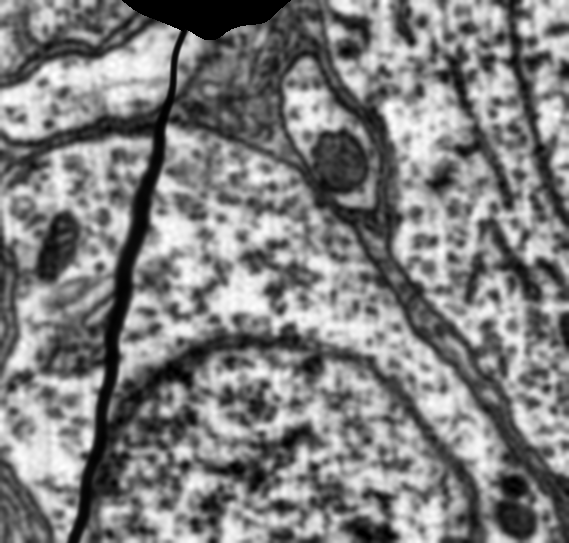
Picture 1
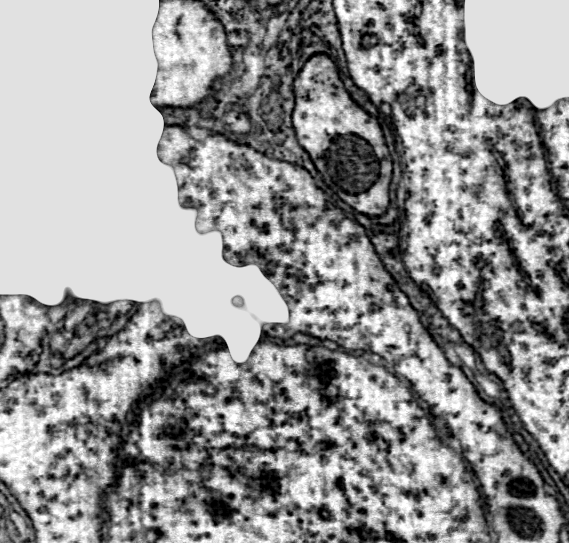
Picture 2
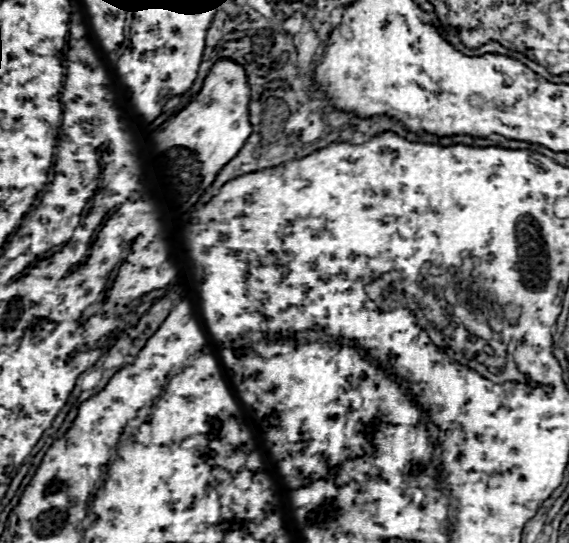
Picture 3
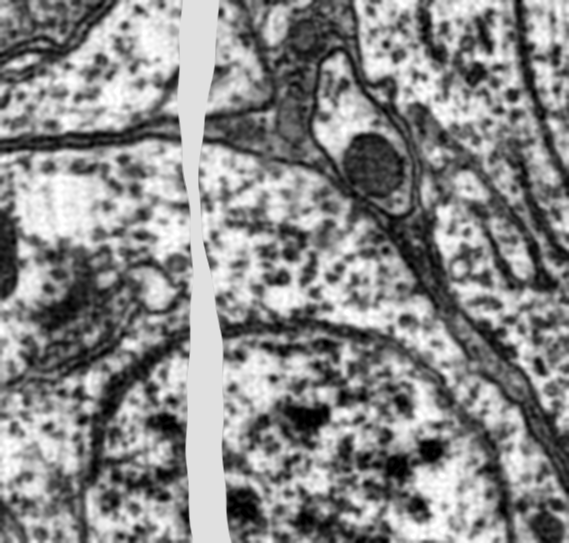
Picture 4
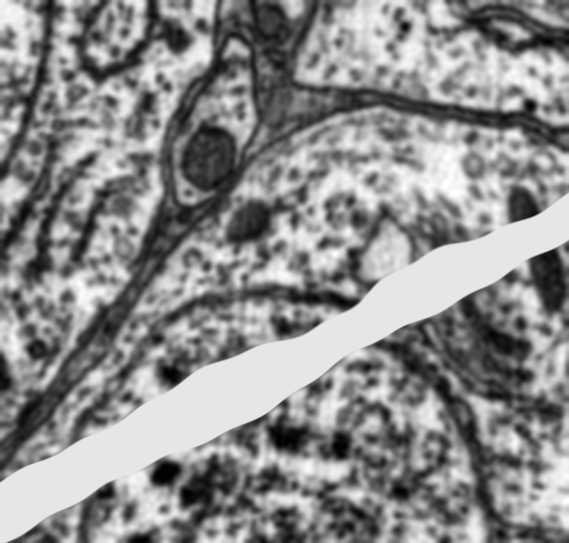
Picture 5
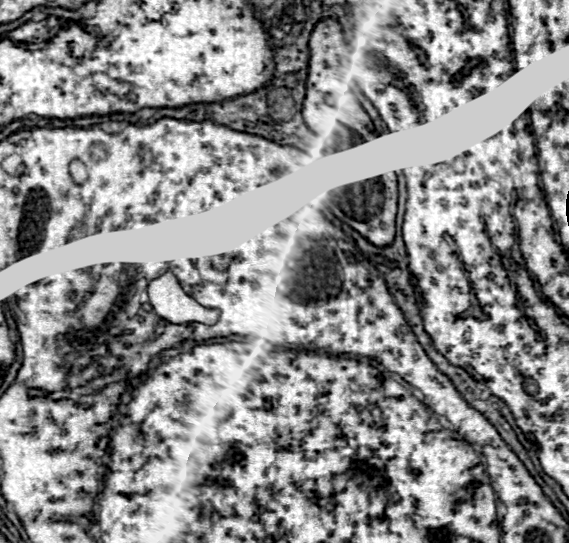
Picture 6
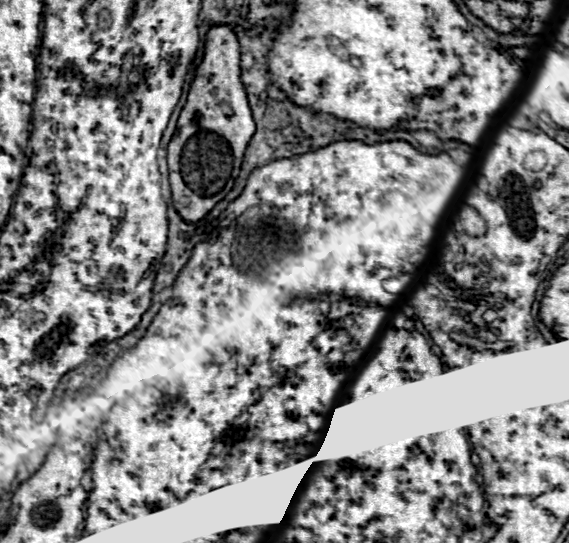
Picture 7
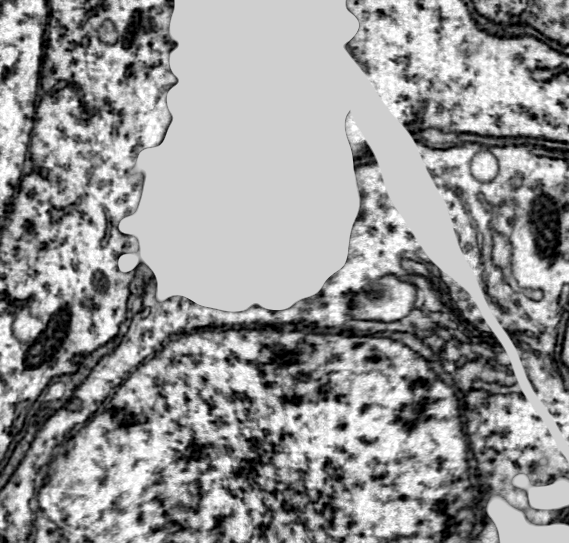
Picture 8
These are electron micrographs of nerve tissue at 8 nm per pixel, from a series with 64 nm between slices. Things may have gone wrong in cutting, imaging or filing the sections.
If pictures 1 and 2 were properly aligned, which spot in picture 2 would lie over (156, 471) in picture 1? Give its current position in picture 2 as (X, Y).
(171, 474)

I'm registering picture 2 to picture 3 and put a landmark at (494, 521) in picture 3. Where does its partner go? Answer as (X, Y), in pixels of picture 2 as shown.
(59, 516)

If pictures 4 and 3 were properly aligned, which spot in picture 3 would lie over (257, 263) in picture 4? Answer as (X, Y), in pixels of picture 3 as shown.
(299, 270)

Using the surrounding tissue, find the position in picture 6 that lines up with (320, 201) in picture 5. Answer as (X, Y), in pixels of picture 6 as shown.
(238, 255)

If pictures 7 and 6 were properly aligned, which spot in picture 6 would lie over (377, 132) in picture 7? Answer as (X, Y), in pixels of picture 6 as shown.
(189, 116)

